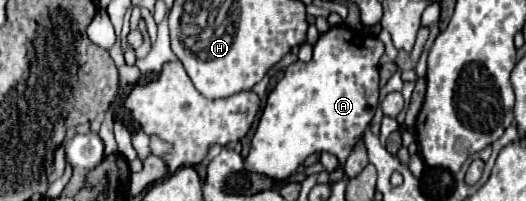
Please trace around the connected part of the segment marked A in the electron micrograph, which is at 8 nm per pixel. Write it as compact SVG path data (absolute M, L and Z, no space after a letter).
M344 25L320 35L314 45L314 57L308 63L292 63L268 95L250 153L244 161L246 169L282 181L294 173L308 155L330 151L338 158L339 165L329 173L328 184L338 182L343 176L346 157L370 125L378 107L378 61L382 53L384 45L378 37L362 37Z

